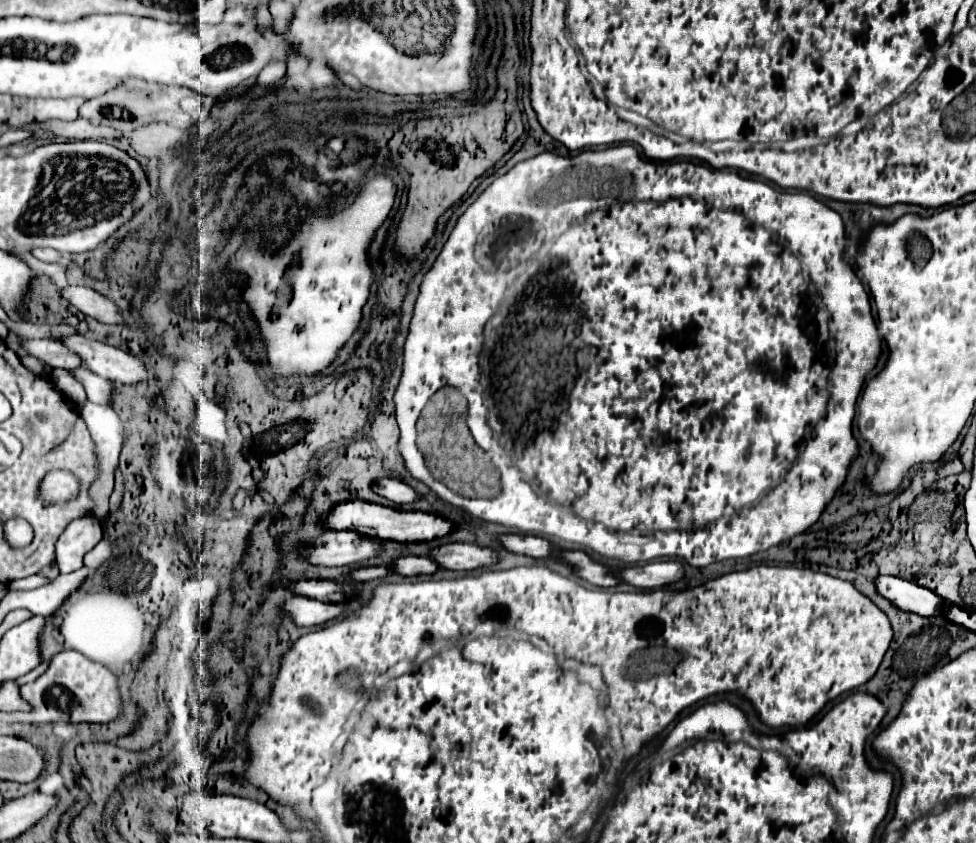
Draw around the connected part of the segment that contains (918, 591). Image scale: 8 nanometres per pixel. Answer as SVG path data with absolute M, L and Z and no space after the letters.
M878 576L876 588L884 598L888 598L900 610L922 614L924 618L936 618L936 614L944 616L942 612L944 600L932 590L922 588L914 582L908 582L898 576Z

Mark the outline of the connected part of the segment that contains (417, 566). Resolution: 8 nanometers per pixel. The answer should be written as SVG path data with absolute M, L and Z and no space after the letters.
M406 556L406 558L398 558L392 564L392 570L396 570L398 574L404 574L404 576L418 576L418 574L436 574L438 570L444 570L444 568L430 558Z

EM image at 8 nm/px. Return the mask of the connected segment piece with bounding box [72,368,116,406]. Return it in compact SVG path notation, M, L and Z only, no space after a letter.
M76 368L72 372L84 384L90 402L94 402L94 404L108 404L108 406L114 402L114 390L116 390L116 386L114 386L112 380L100 378L98 374L90 372L88 368Z

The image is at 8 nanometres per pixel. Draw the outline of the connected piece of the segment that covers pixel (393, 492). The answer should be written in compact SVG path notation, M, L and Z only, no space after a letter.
M382 478L382 480L378 480L374 484L374 490L376 490L376 494L384 496L386 500L390 500L390 502L394 502L398 506L412 504L412 502L416 502L420 498L418 492L412 486L408 486L406 482L398 480L398 478Z

